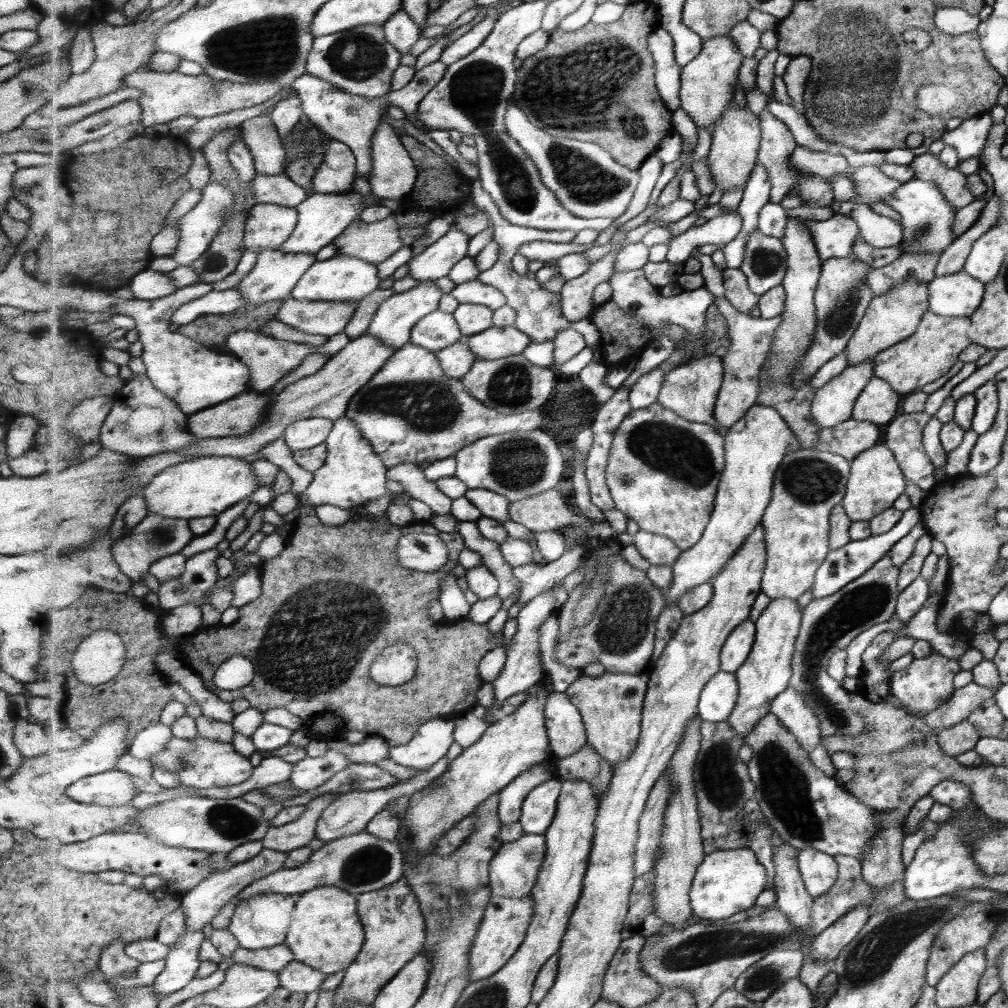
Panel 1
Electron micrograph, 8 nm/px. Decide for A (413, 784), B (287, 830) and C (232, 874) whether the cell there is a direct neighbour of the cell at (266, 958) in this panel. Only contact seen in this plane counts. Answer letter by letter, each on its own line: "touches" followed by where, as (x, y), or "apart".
A: apart
B: apart
C: apart

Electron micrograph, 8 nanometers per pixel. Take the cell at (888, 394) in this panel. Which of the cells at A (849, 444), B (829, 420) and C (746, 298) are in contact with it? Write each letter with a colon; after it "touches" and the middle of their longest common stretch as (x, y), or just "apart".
A: touches (864, 420)
B: touches (858, 394)
C: apart

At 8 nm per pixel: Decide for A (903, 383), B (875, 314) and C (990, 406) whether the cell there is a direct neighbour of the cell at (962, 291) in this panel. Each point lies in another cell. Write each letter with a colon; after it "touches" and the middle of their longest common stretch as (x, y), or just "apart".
A: touches (946, 315)
B: touches (927, 296)
C: apart

